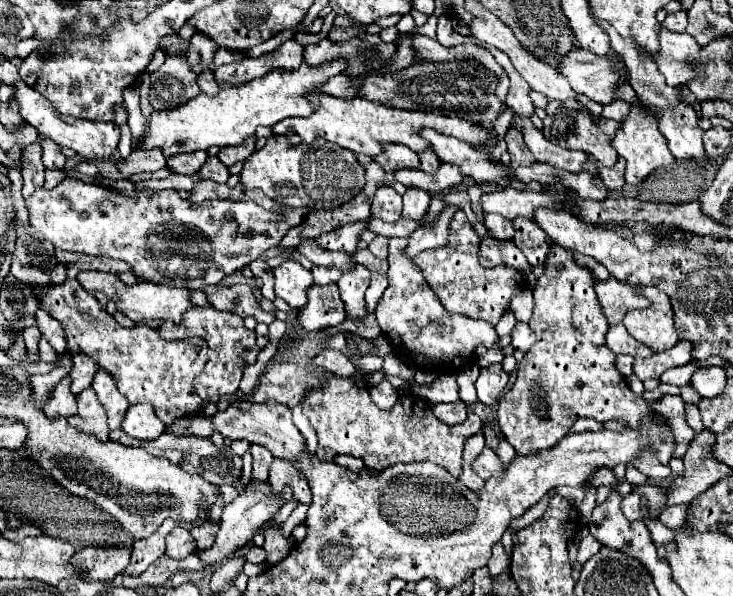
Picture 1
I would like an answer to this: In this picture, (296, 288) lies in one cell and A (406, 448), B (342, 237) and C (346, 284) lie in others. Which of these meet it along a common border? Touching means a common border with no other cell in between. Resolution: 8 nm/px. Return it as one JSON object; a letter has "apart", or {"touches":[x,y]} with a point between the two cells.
{"A":"apart","B":"apart","C":"apart"}

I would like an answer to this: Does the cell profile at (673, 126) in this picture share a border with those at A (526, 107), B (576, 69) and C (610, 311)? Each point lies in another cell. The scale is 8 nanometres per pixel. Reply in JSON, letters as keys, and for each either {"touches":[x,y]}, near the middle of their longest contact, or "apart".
{"A":"apart","B":{"touches":[626,71]},"C":"apart"}

